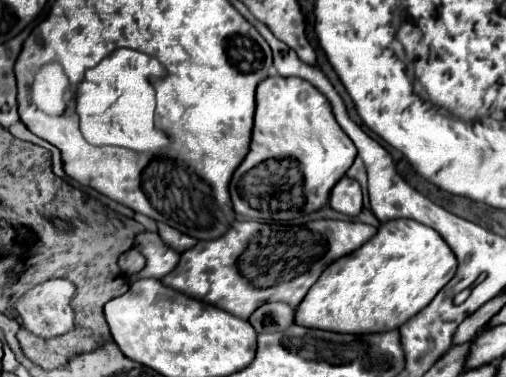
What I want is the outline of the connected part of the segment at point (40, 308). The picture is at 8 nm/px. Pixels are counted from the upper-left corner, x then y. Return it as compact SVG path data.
M54 278L28 290L18 302L16 310L24 322L24 328L40 338L52 338L58 334L66 334L74 328L74 312L70 302L74 298L74 286L66 278Z

